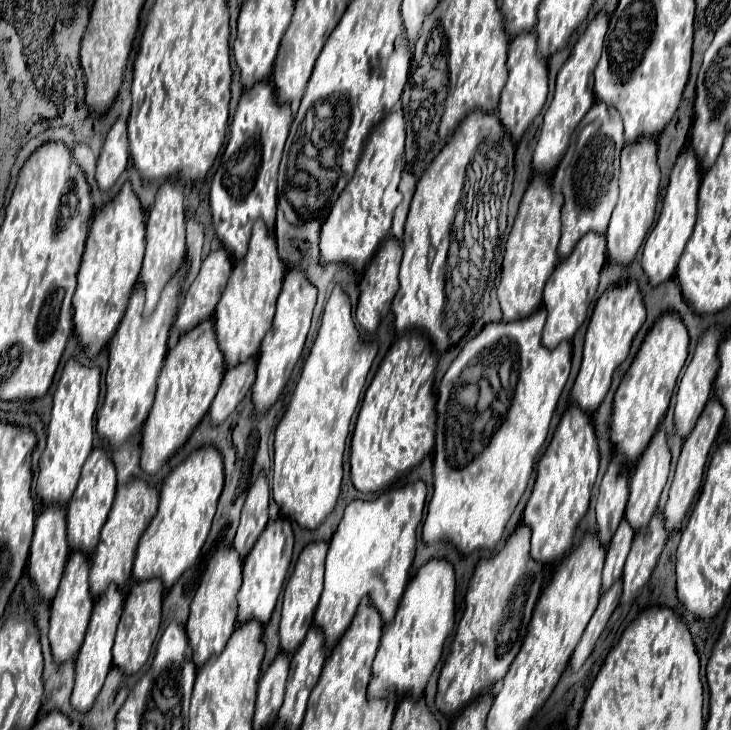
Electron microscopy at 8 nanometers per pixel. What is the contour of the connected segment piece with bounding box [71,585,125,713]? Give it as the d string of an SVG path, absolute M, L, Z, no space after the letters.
M109 585L109 589L95 601L85 641L83 641L83 645L79 649L77 659L75 659L75 689L73 689L73 695L71 695L71 705L73 705L73 709L77 709L81 713L91 709L97 693L103 687L105 675L109 673L109 669L113 665L111 663L111 647L113 647L119 617L123 613L123 599L125 597L123 597L121 589L117 585Z

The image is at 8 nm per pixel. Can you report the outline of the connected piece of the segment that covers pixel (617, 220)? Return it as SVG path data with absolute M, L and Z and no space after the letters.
M641 137L631 145L625 145L621 151L621 175L619 175L619 201L613 209L609 227L607 227L607 255L619 265L629 265L641 247L653 217L659 199L659 181L661 173L657 167L657 143L653 137Z

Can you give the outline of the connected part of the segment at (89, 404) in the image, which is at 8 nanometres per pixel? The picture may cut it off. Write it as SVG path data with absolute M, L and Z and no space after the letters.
M69 359L53 393L53 411L47 427L47 447L39 461L37 493L43 505L67 505L71 499L81 467L93 449L93 417L99 403L99 367L85 367Z

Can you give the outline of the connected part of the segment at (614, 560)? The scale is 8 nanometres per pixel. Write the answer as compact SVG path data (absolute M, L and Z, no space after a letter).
M623 519L607 549L607 559L605 559L605 569L603 569L603 591L607 591L613 585L613 581L617 581L621 577L633 535L635 535L635 531Z

